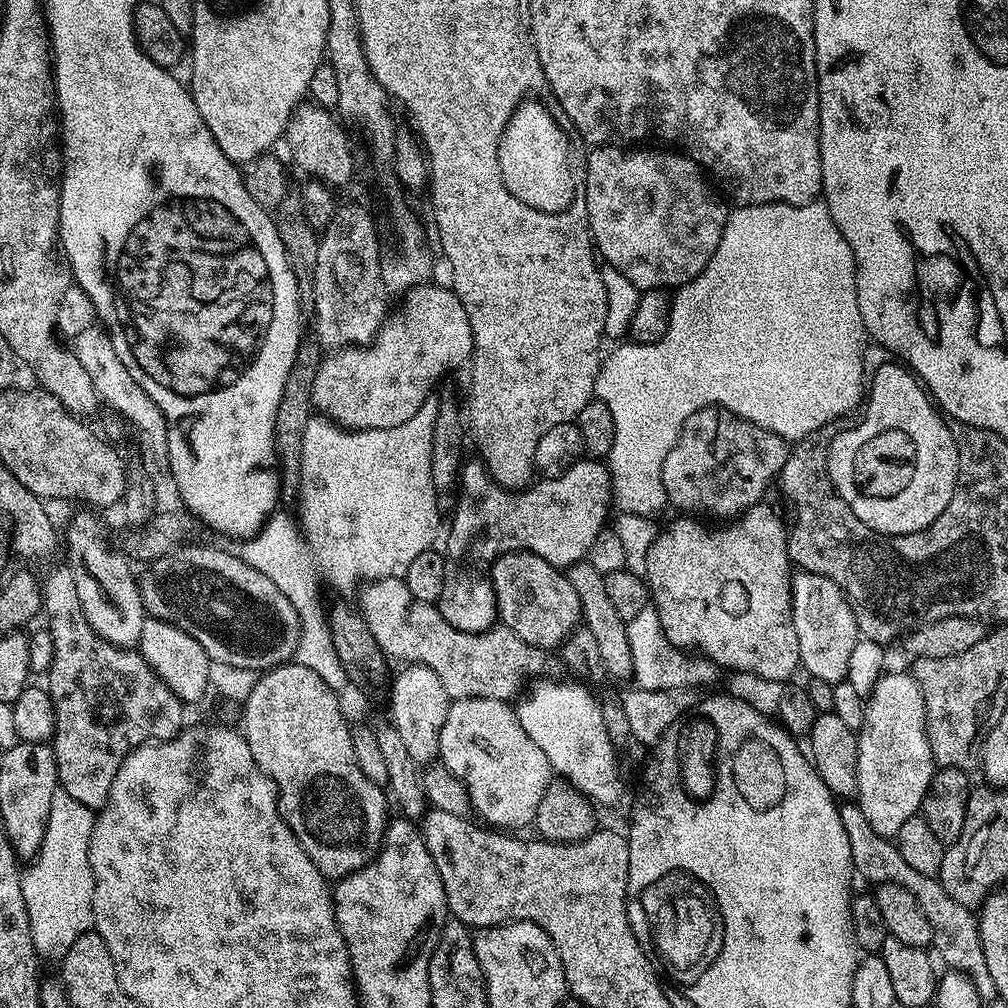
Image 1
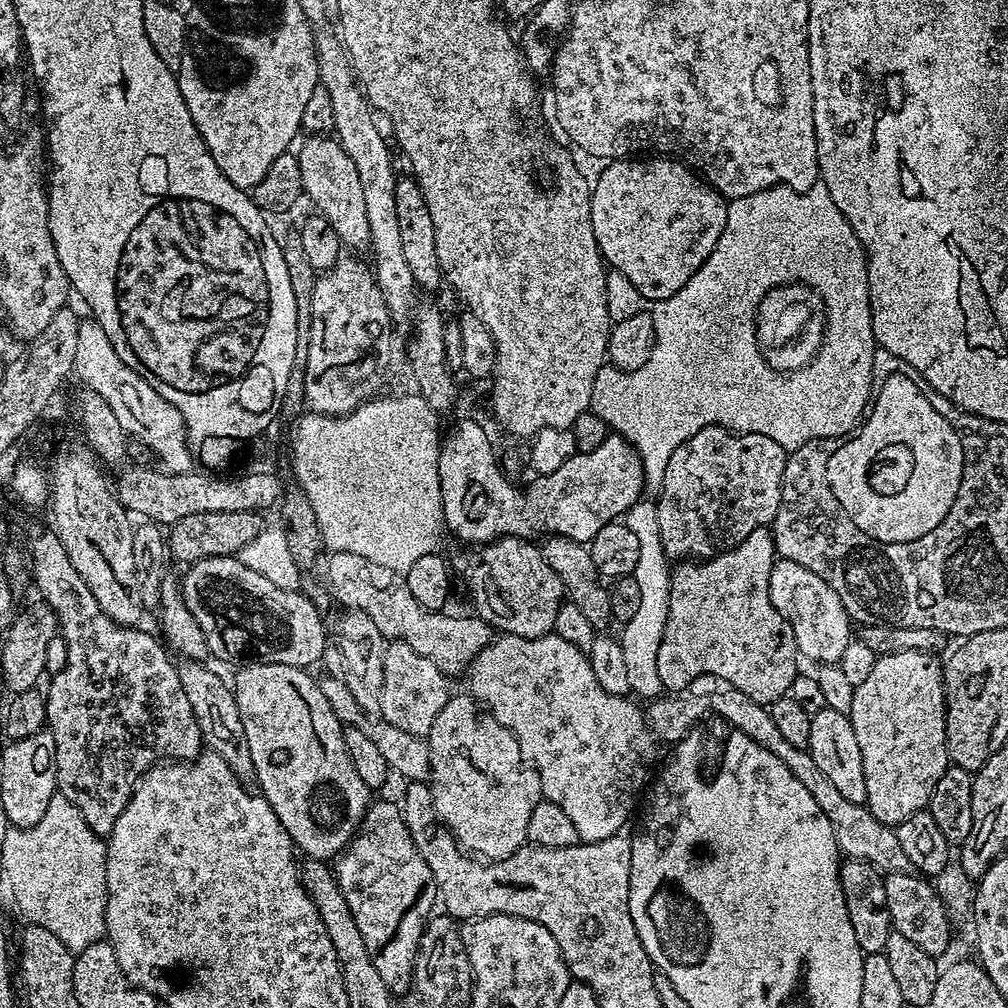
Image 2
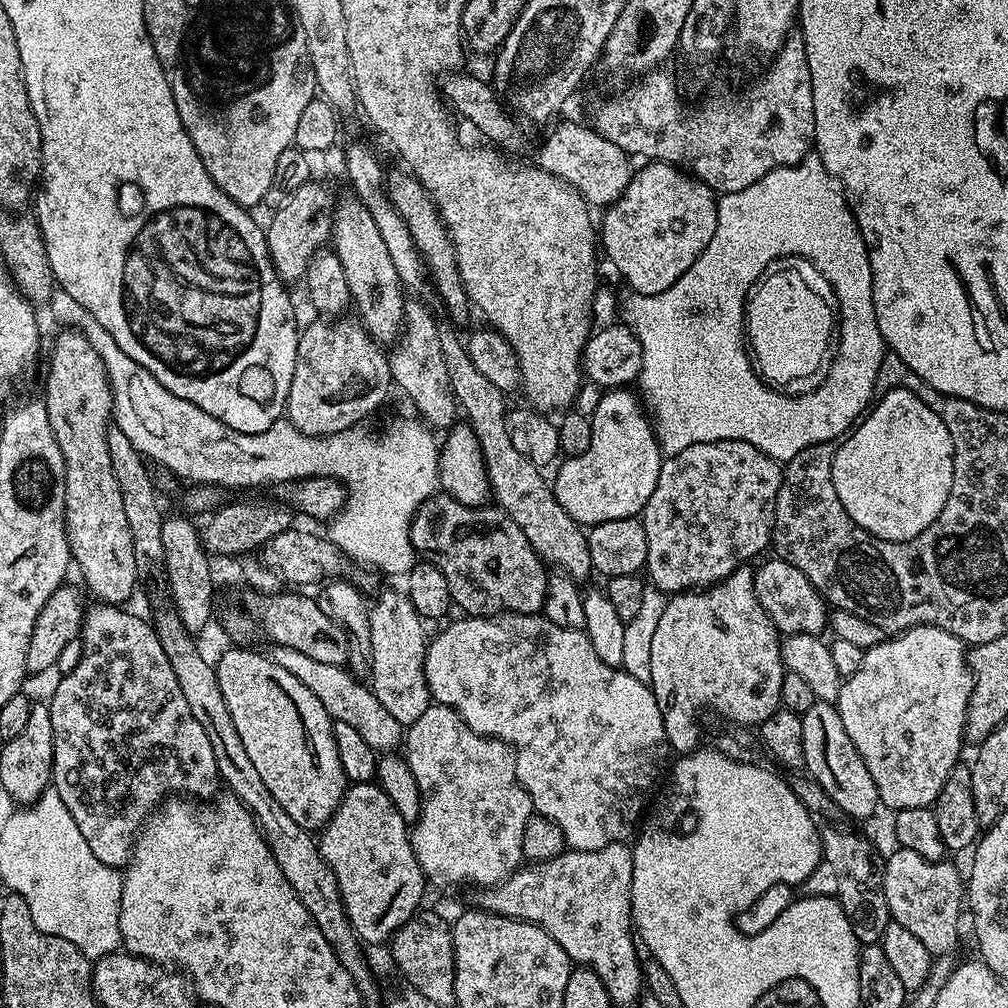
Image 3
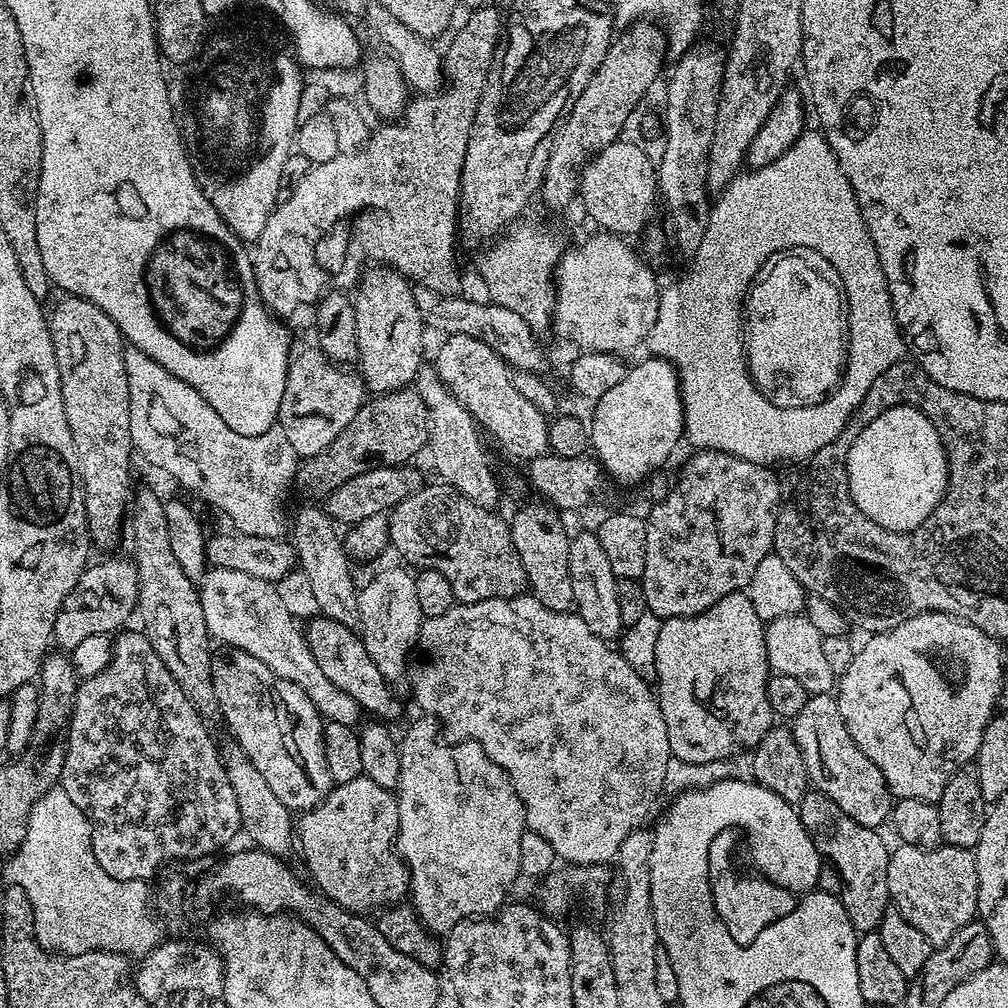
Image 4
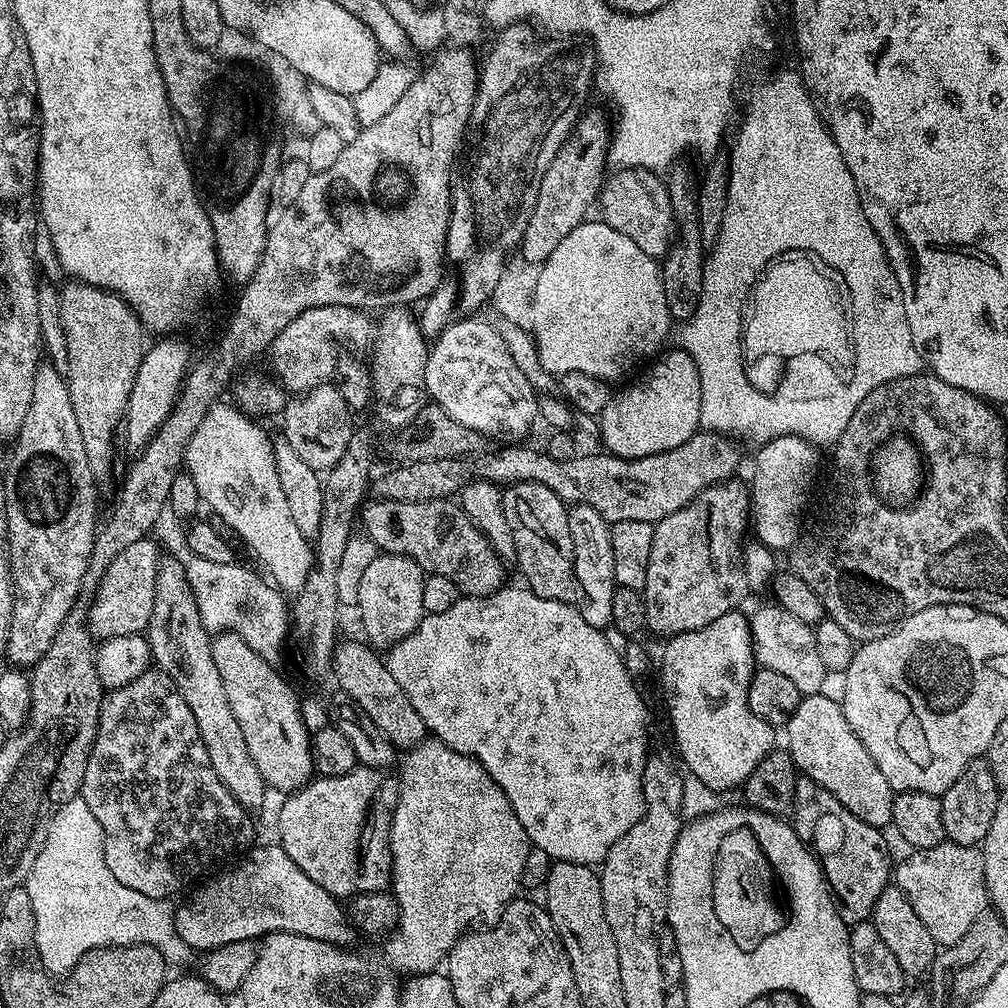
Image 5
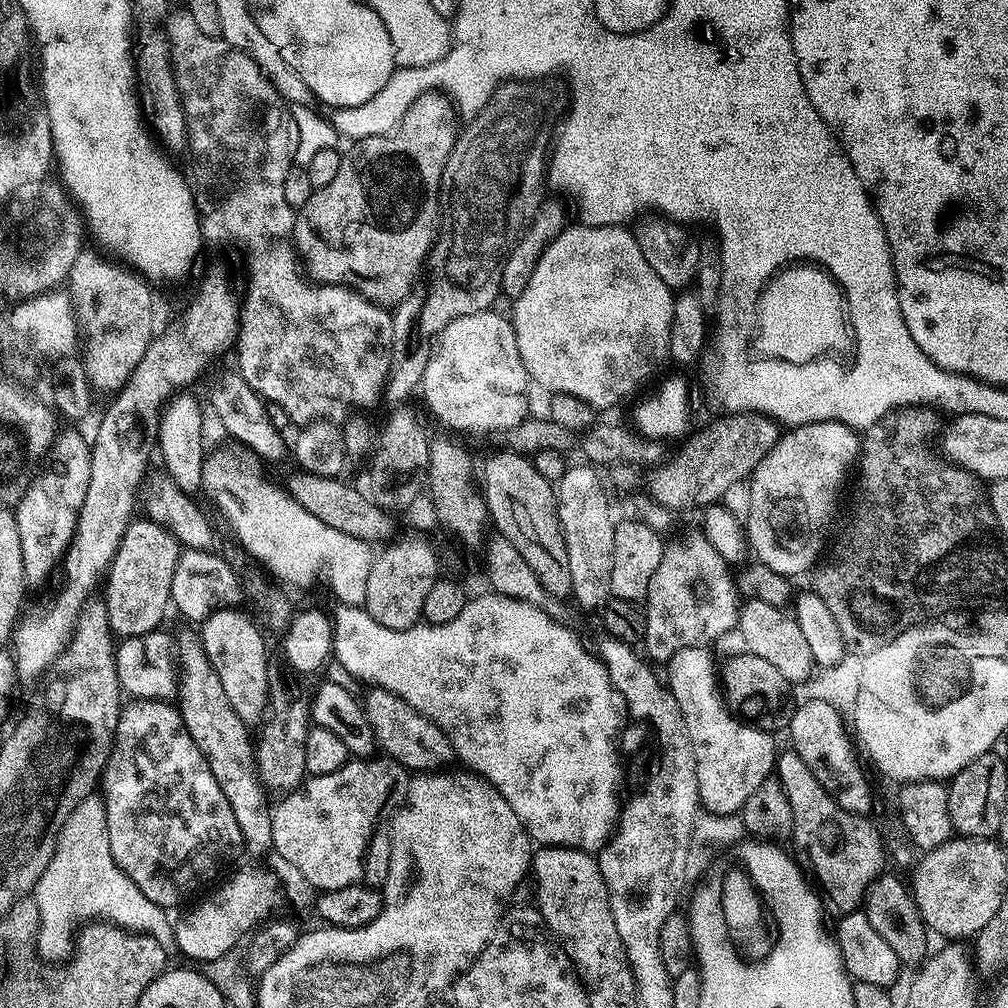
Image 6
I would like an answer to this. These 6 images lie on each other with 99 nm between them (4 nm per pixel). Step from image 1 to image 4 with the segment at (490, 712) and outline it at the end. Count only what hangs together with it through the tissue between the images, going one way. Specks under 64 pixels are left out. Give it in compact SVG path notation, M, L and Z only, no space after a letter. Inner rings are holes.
M424 714L419 718L421 720L414 721L405 730L404 737L401 735L398 740L400 745L400 786L398 789L400 829L396 835L396 850L400 853L401 860L408 867L410 903L416 909L417 914L420 915L420 921L433 934L447 934L450 930L454 930L454 926L458 926L458 922L463 920L487 918L496 915L509 899L508 891L511 890L512 883L515 882L516 878L518 879L521 875L519 846L526 831L524 807L522 806L522 798L518 798L518 794L514 790L510 778L502 770L502 766L498 766L498 762L491 760L486 754L486 750L482 750L480 744L475 744L472 740L449 742L442 735L442 729L433 716Z

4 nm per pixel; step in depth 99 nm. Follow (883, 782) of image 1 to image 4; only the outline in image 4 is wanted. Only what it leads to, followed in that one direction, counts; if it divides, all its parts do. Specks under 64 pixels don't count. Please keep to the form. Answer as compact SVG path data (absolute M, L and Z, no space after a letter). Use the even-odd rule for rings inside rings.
M923 612L914 618L906 618L898 626L894 626L885 632L878 632L867 637L868 641L857 647L854 662L850 662L850 670L838 677L838 691L835 693L836 705L842 714L842 722L846 722L846 730L850 730L850 738L882 770L882 778L886 778L886 786L892 791L896 800L906 798L918 798L919 800L939 801L942 790L946 790L946 782L950 782L952 775L957 770L971 765L975 761L982 734L986 726L991 722L997 711L996 699L1000 696L1000 687L1004 684L1004 656L1000 653L1001 641L995 636L987 636L978 626L952 616L949 612Z

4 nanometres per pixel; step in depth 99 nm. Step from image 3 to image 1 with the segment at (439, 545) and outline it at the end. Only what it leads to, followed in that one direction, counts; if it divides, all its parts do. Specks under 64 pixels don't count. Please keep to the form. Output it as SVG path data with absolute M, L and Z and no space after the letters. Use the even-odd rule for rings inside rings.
M509 550L490 565L490 579L496 614L503 627L514 630L522 642L545 650L559 649L560 643L581 623L578 594L561 569L550 566L532 550Z

